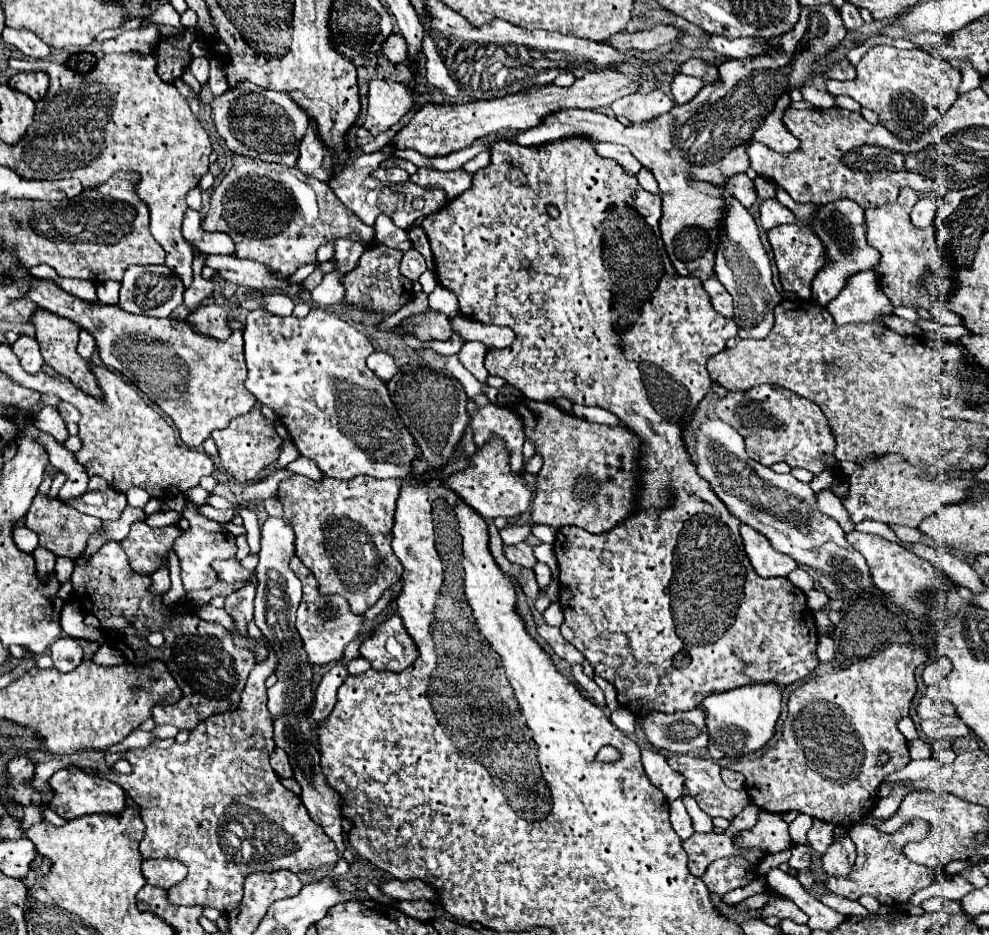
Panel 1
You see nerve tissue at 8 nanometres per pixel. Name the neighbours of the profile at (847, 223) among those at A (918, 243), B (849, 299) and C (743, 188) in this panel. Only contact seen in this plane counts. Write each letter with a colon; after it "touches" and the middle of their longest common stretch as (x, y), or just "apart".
A: touches (869, 243)
B: touches (847, 283)
C: apart

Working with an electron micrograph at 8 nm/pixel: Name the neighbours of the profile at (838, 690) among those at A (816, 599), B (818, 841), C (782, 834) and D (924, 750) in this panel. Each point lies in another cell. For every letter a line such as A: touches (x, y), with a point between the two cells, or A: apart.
A: apart
B: touches (824, 821)
C: touches (770, 811)
D: touches (908, 750)

